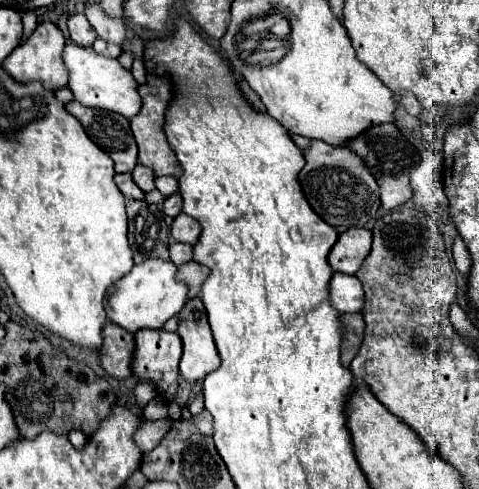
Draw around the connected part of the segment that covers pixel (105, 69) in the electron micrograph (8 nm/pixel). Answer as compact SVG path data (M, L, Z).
M69 43L63 53L63 61L69 67L69 89L75 99L85 107L101 107L107 111L115 111L127 119L131 119L141 109L141 97L137 93L137 81L131 71L123 69L117 59L103 57L95 53L91 47L79 47Z

